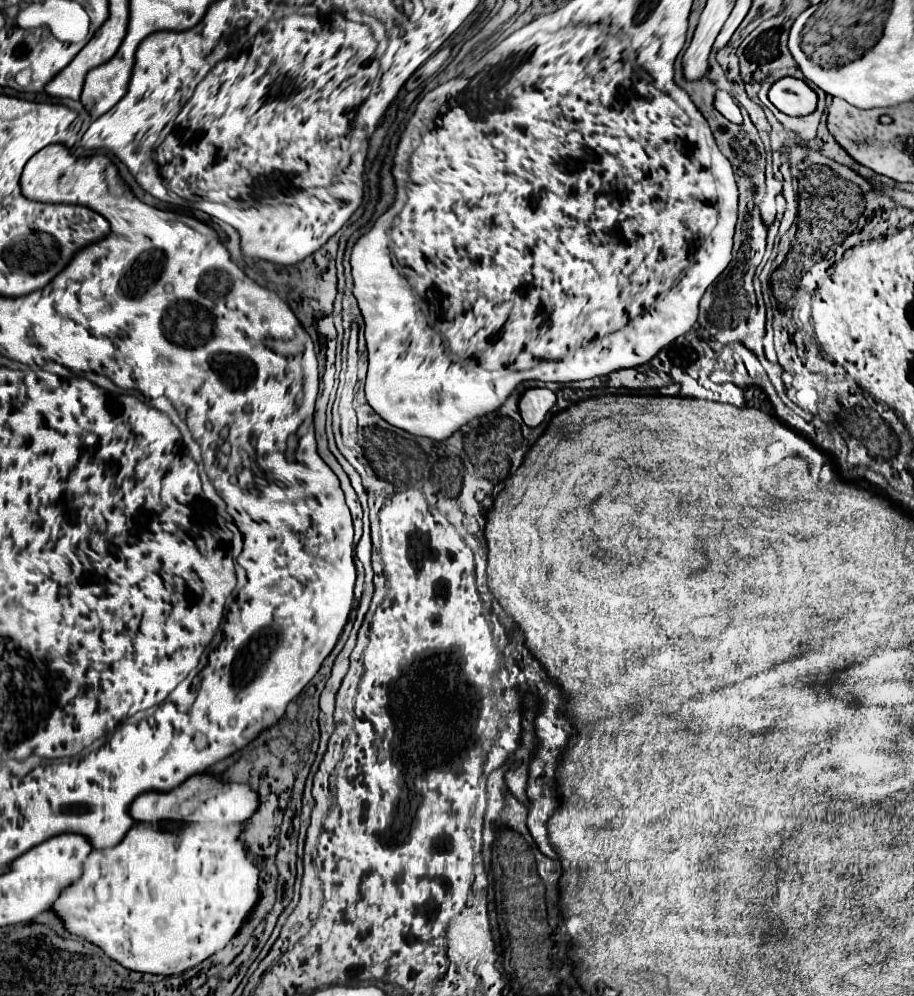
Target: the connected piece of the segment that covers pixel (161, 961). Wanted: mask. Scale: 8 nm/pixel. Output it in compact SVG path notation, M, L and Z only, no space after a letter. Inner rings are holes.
M198 772L172 792L140 794L132 802L130 816L140 820L142 812L148 810L152 814L154 804L156 808L162 808L158 810L160 816L164 814L162 822L190 820L191 826L182 834L178 850L160 824L146 824L146 830L130 830L118 846L92 850L92 854L88 854L82 876L60 892L52 912L62 920L66 932L98 946L110 960L126 970L178 976L226 948L250 920L252 910L260 900L260 868L250 856L248 842L242 840L244 822L248 822L260 808L260 794L250 784L232 784L222 776Z

